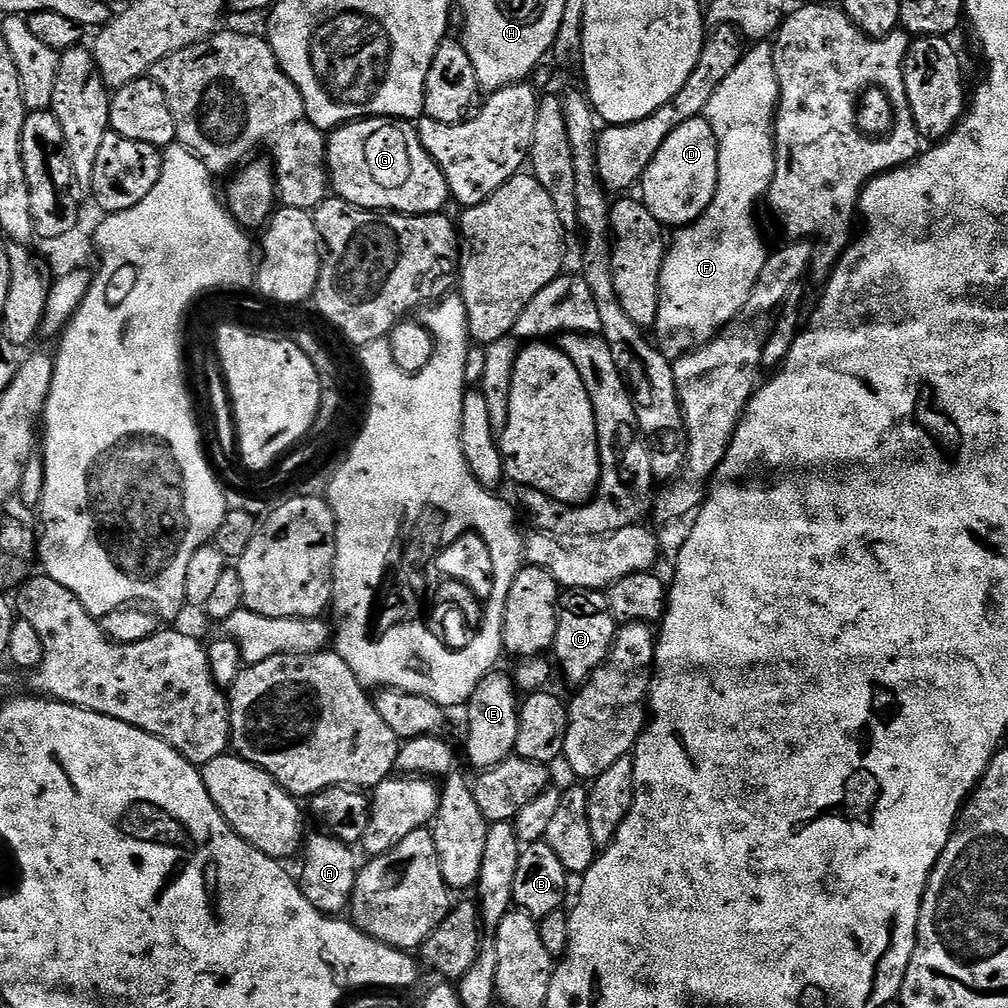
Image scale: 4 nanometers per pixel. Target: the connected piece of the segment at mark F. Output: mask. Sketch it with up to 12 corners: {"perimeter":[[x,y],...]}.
{"perimeter":[[756,42],[706,102],[710,206],[664,253],[654,343],[677,361],[746,306],[770,248],[778,74]]}

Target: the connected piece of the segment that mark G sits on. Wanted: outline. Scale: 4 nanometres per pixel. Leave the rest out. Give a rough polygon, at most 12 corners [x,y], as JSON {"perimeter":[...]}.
{"perimeter":[[410,120],[331,129],[328,182],[372,212],[443,213],[446,174]]}

